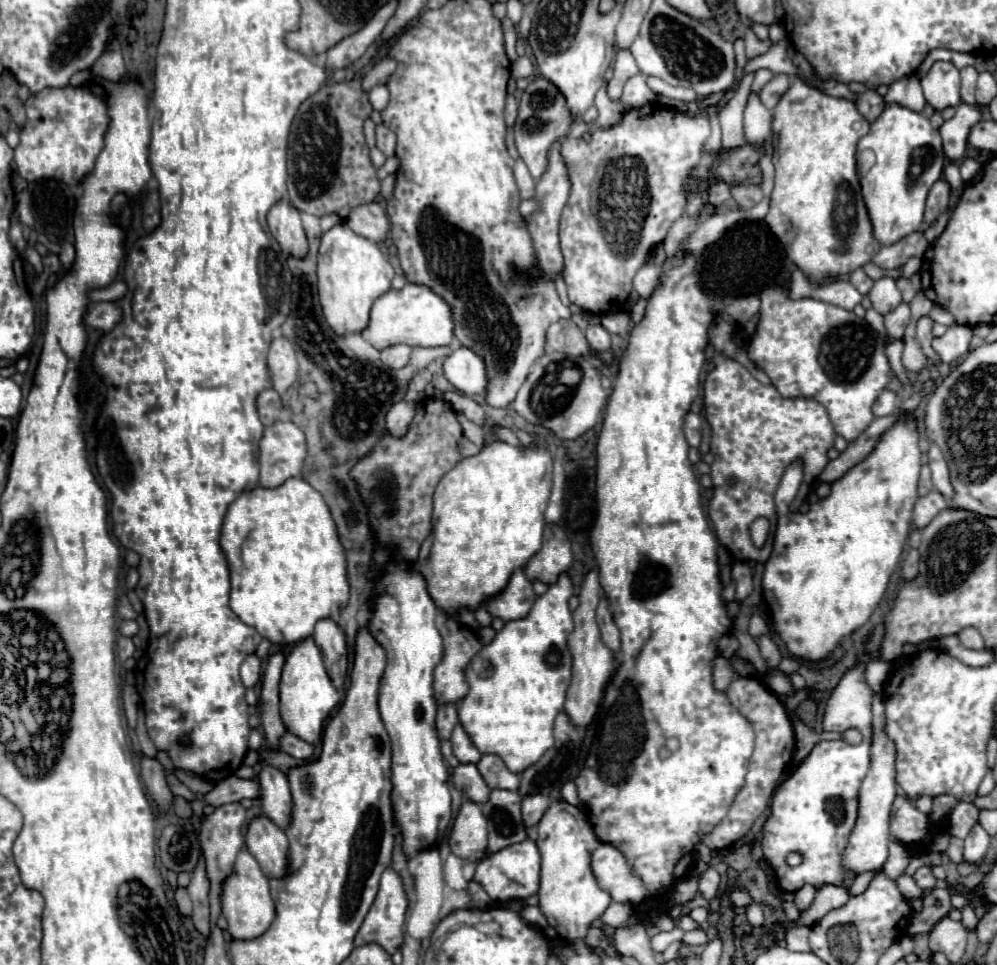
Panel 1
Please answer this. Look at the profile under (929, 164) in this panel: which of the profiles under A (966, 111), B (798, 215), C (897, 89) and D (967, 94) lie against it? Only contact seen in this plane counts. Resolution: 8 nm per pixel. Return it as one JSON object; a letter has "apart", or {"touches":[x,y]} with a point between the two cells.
{"A":{"touches":[942,145]},"B":{"touches":[861,189]},"C":{"touches":[904,106]},"D":"apart"}

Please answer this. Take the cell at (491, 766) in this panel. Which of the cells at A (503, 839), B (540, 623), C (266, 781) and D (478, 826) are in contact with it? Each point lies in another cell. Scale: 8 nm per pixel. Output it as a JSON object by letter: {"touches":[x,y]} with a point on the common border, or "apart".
{"A":{"touches":[504,789]},"B":{"touches":[503,761]},"C":"apart","D":"apart"}

